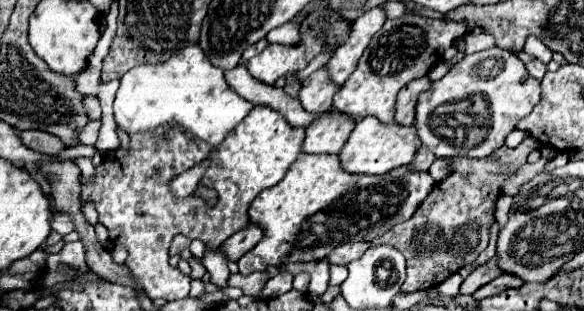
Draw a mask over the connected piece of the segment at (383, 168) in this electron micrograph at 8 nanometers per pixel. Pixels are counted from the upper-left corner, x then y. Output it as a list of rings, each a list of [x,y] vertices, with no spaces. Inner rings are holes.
[[[364,117],[356,123],[348,141],[338,153],[340,167],[354,175],[386,175],[388,171],[408,165],[420,147],[416,127],[396,127],[396,123],[380,123],[376,117]]]

